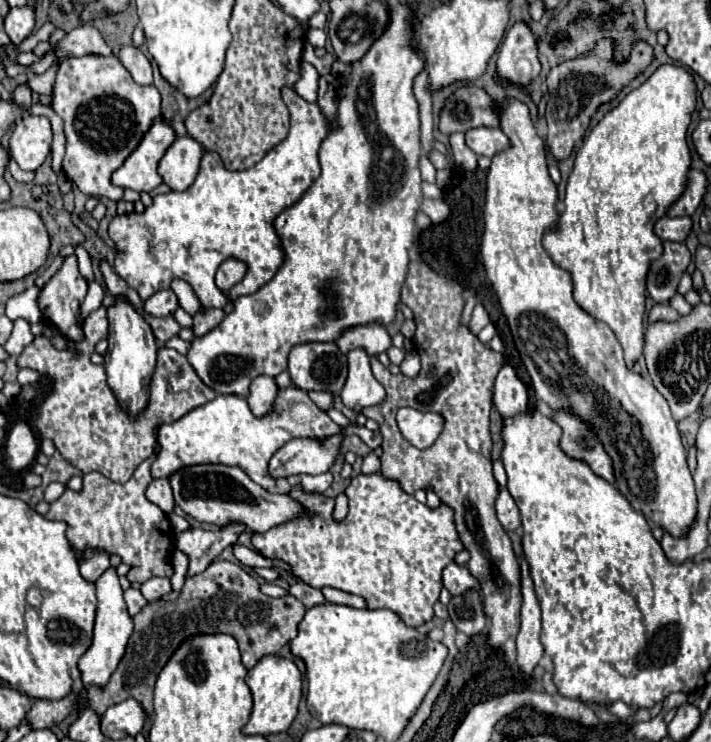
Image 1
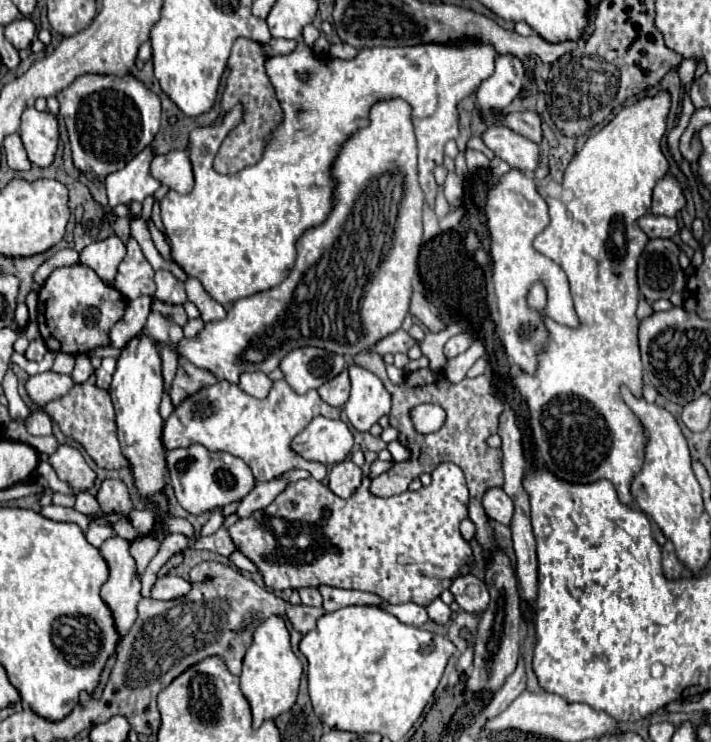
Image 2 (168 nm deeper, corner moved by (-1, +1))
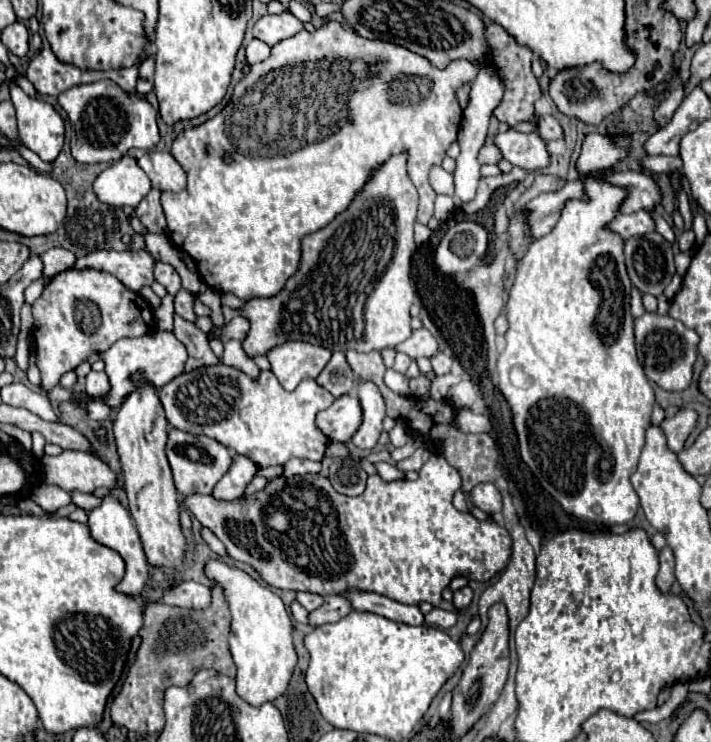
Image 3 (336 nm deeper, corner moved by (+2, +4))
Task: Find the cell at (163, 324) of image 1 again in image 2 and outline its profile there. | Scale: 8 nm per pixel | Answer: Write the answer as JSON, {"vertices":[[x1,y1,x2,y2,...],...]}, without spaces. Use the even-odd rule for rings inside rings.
{"vertices":[[154,301,152,311,162,313,164,317,172,319,174,323,178,323,178,325,182,325,182,327,188,323,188,317,186,317,186,311,184,311,184,305,166,305,166,303,158,303,158,301]]}

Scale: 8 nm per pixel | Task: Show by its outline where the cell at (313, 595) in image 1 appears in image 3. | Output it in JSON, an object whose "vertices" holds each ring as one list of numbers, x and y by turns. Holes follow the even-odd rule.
{"vertices":[[297,592,297,602,305,610,315,610,315,608,319,608,319,604,323,604,323,596,311,594,311,592]]}

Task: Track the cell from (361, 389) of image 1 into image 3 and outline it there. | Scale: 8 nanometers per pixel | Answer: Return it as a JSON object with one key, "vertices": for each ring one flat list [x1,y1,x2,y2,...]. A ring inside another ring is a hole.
{"vertices":[[357,380,357,398,363,410,363,420,355,436,361,436,361,450,373,450,383,430,385,400,379,388,369,380]]}

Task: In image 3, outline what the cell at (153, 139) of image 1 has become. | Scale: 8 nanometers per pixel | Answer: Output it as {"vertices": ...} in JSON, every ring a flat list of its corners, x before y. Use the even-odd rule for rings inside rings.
{"vertices":[[123,156,119,162,105,168,95,180,95,194,109,206,135,208,151,190,149,176,139,168,137,160]]}

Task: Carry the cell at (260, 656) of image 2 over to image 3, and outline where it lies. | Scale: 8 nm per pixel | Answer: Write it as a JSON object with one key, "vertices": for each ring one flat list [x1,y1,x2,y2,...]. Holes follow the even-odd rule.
{"vertices":[[211,560,205,566,205,572,223,588,233,616,229,644,237,666,237,694,251,706,273,702,287,690,297,664,297,654,291,642,291,620,281,598,249,574,229,568,221,560]]}

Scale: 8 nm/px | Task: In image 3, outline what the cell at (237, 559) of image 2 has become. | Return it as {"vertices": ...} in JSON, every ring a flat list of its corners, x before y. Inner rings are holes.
{"vertices":[[203,528,203,538,205,538,205,542,209,544,209,548,215,552,215,554,219,554,219,556,227,556,227,550,225,550,225,546,223,546,223,542,211,532,211,530,207,530,207,528]]}

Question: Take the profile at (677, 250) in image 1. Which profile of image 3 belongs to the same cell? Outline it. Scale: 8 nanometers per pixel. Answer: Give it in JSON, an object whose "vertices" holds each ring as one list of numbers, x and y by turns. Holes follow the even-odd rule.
{"vertices":[[657,232,629,238,625,242,625,262,631,282,651,296,661,296,675,274,671,244]]}

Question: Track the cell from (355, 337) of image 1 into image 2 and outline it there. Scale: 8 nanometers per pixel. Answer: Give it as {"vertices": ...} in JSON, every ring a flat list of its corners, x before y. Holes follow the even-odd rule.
{"vertices":[[398,329,396,333,392,333,392,335,384,337,382,341,378,341,372,347,372,351,378,353,378,355,386,355,386,353,394,355,394,353,408,353,408,349,414,347,414,345,420,345,420,341,412,339,404,329]]}

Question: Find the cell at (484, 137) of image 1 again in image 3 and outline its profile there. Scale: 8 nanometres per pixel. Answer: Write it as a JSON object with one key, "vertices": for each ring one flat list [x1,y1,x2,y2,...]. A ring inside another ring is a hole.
{"vertices":[[507,128,505,132,499,132,495,136,495,146,501,150,505,160,529,172,537,168,545,168,549,164,545,142,535,132,523,134,513,128]]}

